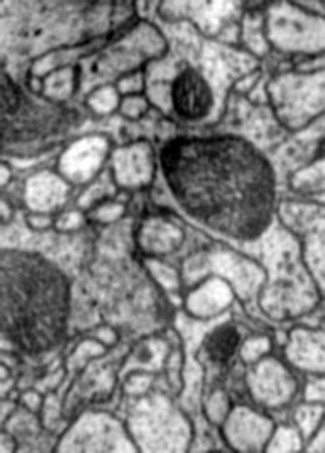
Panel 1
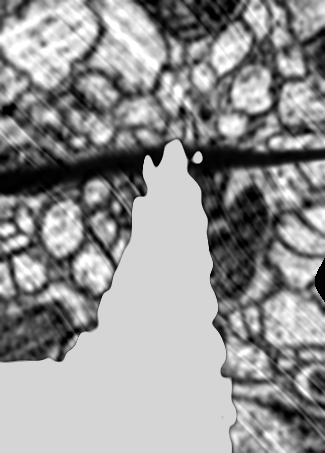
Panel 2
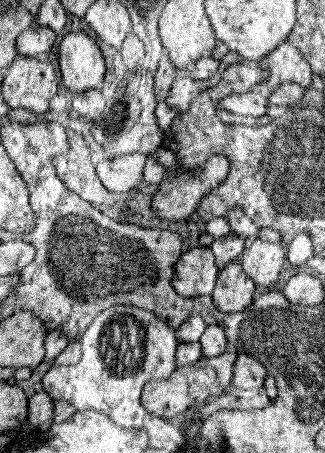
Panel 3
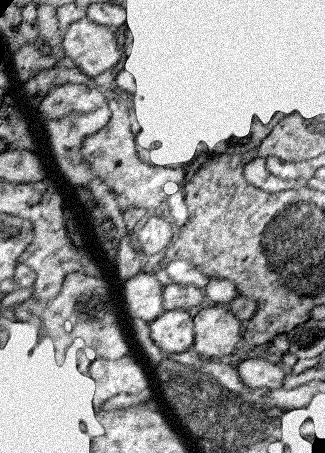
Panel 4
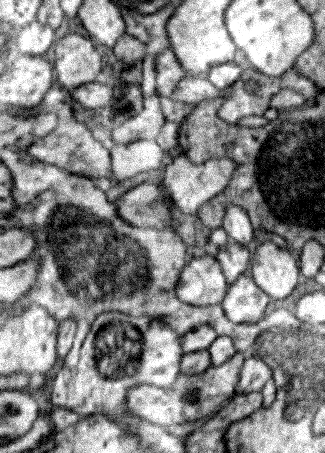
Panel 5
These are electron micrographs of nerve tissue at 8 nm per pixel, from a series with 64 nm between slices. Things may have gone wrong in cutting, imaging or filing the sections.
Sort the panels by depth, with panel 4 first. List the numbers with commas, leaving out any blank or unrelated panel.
4, 1, 3, 5, 2

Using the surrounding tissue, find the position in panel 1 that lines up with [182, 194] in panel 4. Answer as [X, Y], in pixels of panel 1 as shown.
[157, 278]

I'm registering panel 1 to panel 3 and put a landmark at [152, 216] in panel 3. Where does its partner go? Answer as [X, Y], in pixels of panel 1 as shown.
[176, 232]

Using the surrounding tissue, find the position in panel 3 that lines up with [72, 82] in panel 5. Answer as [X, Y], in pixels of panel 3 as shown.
[76, 89]

